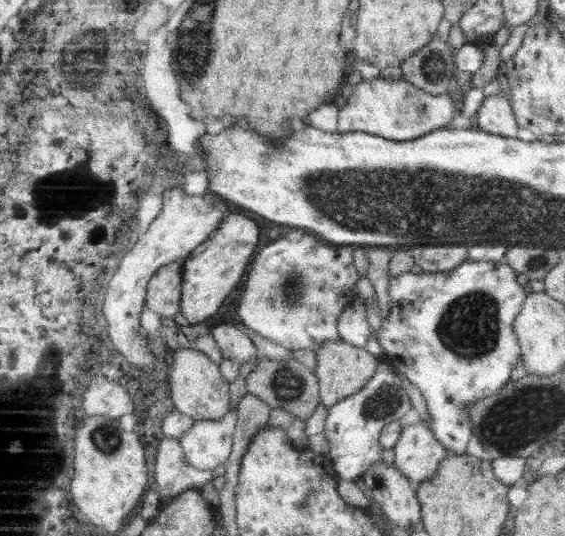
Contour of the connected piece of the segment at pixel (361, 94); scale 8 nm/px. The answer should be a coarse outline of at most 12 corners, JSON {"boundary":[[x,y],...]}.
{"boundary":[[355,84],[337,132],[415,140],[451,126],[449,92]]}

